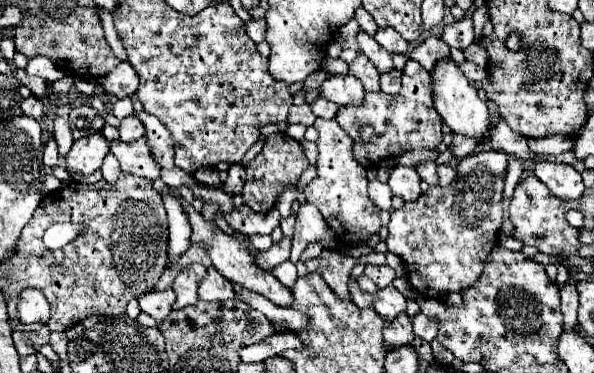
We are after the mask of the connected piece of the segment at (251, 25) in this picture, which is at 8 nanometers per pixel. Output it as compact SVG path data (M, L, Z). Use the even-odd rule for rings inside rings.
M253 19L253 21L247 21L247 35L259 43L265 39L265 33L267 33L267 23L265 19Z

